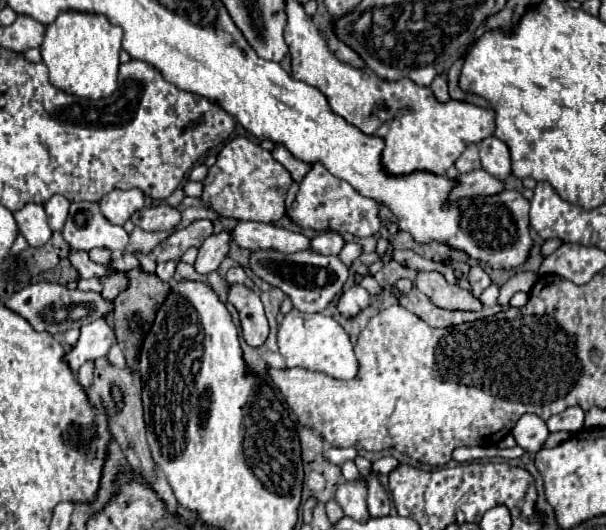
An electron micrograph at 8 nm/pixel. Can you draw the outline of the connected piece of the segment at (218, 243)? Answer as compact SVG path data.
M222 231L222 233L214 233L210 235L202 245L200 245L200 253L198 259L194 263L198 273L210 273L216 271L218 265L222 263L222 259L228 255L230 249L230 241L232 241L232 231Z

